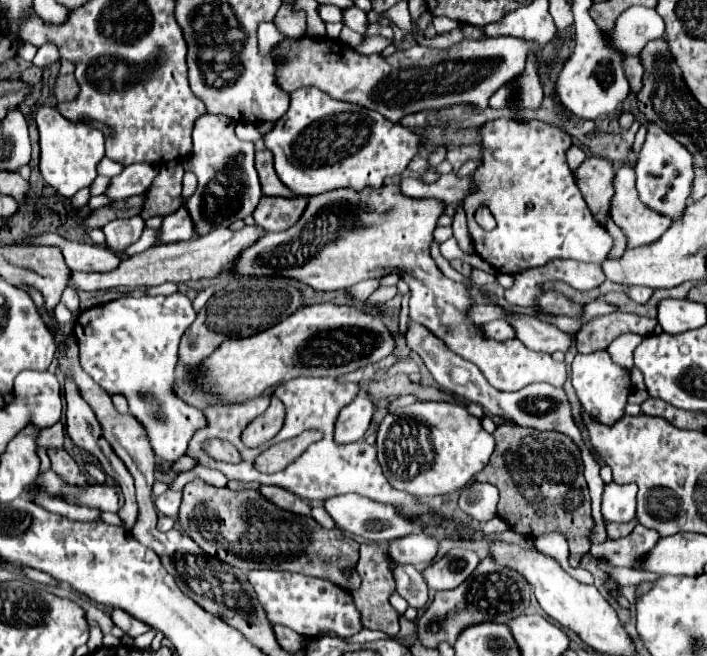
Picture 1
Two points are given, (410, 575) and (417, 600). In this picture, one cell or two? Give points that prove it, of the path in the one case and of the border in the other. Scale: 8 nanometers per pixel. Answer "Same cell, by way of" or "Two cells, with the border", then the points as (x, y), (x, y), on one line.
Same cell, by way of (422, 587)

